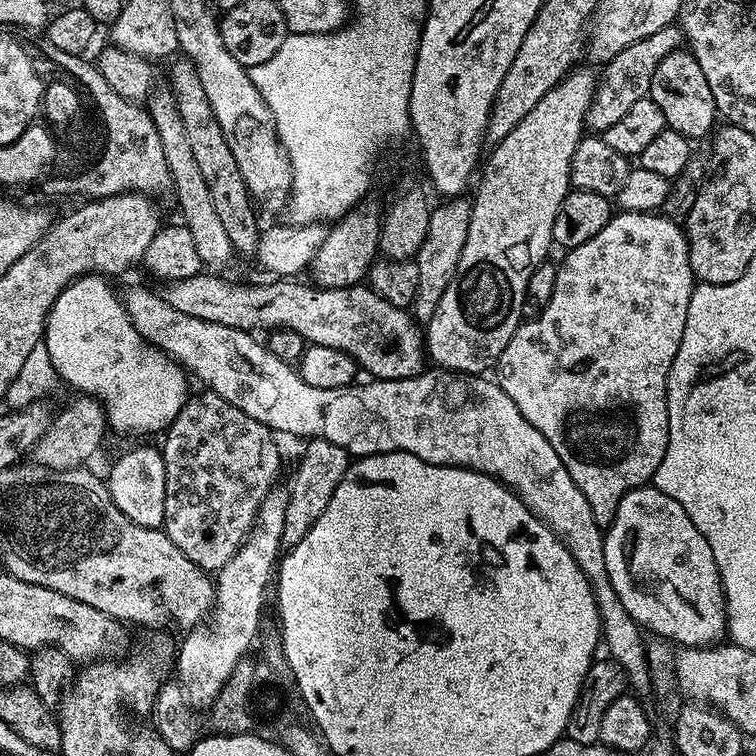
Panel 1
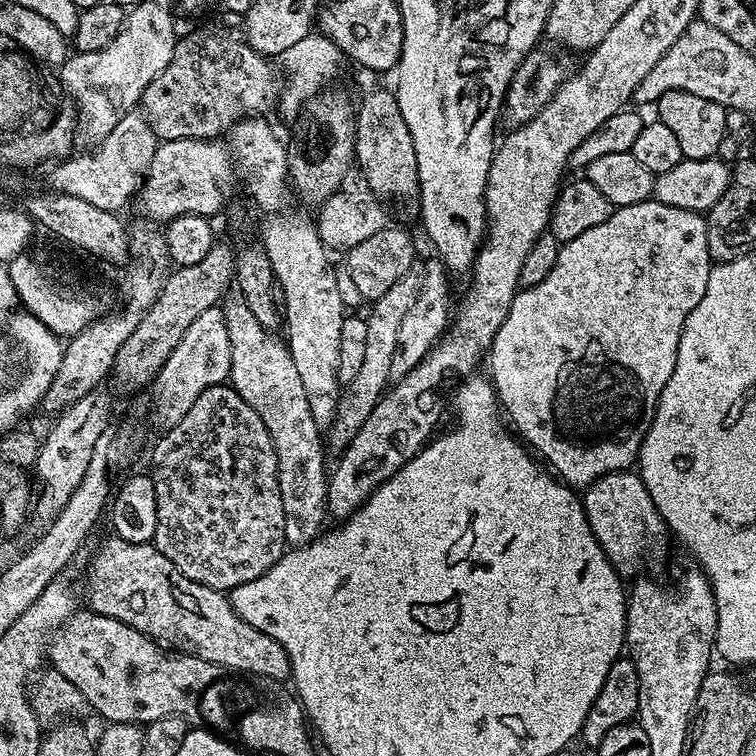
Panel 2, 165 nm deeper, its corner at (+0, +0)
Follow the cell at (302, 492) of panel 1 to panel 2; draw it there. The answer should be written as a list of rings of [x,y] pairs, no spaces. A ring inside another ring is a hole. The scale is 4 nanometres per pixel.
[[[408,271],[401,280],[394,282],[382,294],[382,298],[371,301],[369,312],[366,312],[366,351],[358,374],[343,385],[336,397],[336,409],[332,421],[326,426],[326,444],[333,453],[343,452],[347,444],[362,430],[366,418],[370,418],[370,410],[378,403],[390,384],[390,361],[394,358],[394,346],[398,343],[398,329],[402,326],[402,317],[406,310],[414,304],[420,293],[420,278],[415,271]]]

